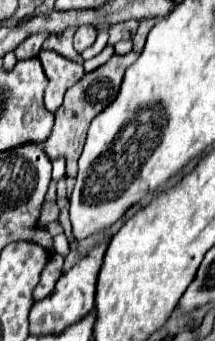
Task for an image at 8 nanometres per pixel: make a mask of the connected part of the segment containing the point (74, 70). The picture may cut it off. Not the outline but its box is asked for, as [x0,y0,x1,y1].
[38,51,84,113]

